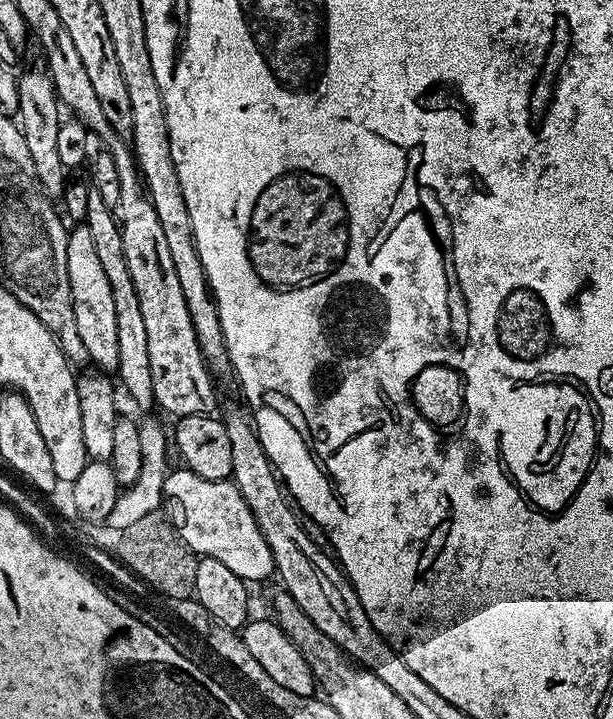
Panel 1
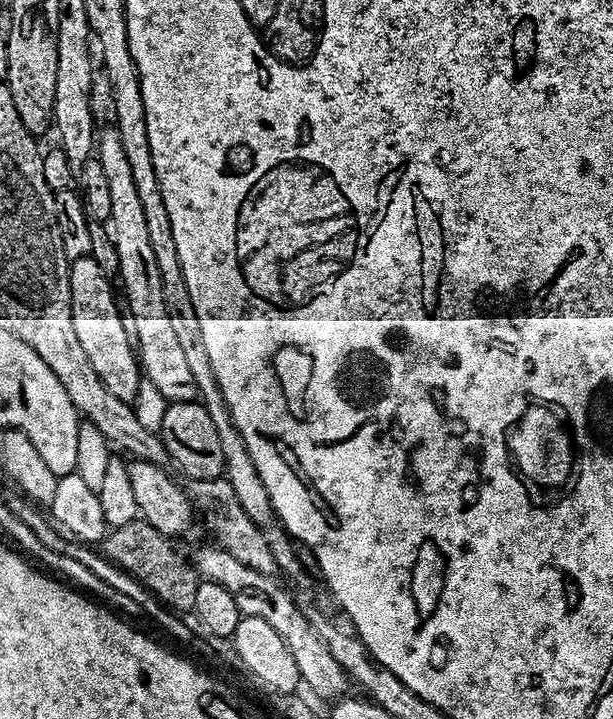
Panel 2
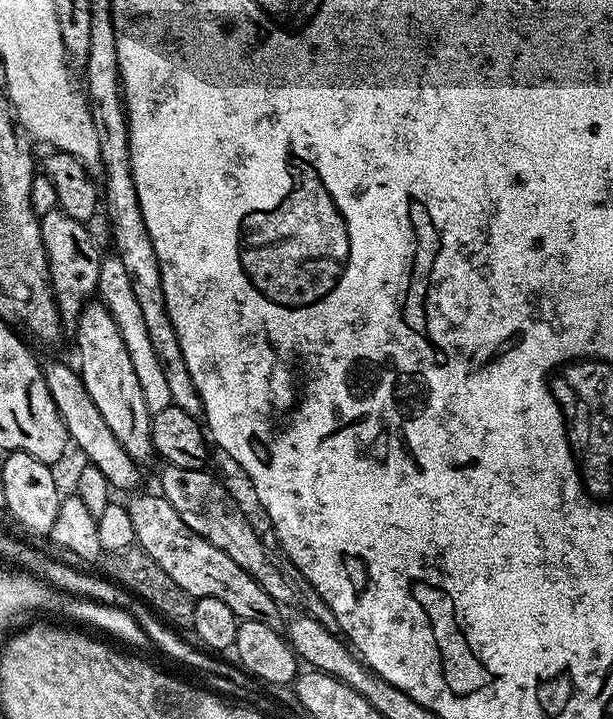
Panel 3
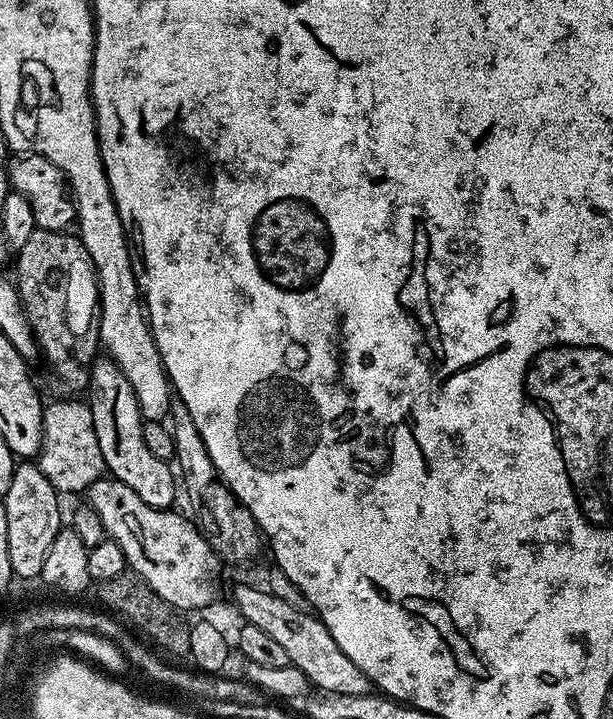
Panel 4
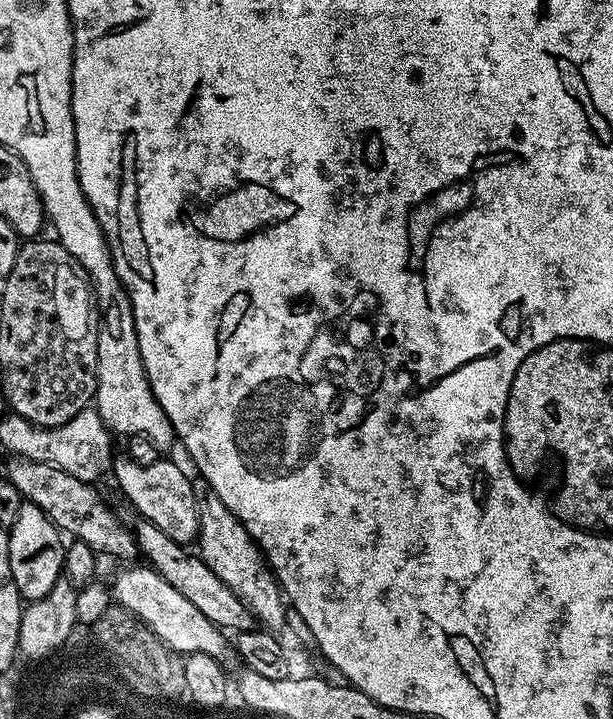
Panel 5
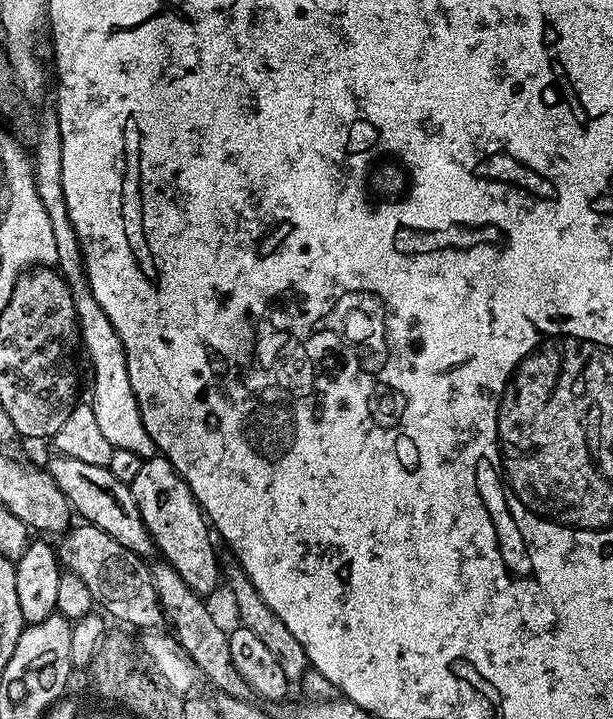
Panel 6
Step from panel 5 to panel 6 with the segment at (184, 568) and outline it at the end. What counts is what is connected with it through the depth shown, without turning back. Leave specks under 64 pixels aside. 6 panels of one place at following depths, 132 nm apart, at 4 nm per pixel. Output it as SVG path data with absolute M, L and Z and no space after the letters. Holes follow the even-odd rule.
M52 454L46 463L46 471L52 475L58 490L66 498L73 513L83 523L98 526L98 530L106 530L114 542L126 546L135 556L151 557L151 552L157 551L157 546L152 540L150 530L134 502L134 494L126 482L118 482L114 474L102 465L92 465L90 462L78 461L76 458Z

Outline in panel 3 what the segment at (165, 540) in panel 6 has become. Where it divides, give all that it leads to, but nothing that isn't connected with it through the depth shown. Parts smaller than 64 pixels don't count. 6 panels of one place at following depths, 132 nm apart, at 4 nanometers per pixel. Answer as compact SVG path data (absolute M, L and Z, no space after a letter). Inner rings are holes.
M89 302L80 311L80 319L75 321L76 352L80 355L78 371L86 386L90 398L94 398L94 406L98 406L98 414L110 426L114 438L137 462L153 459L152 417L146 406L146 398L142 398L142 386L138 386L138 374L134 374L134 365L130 362L130 350L126 350L126 342L122 342L122 334L103 302Z

